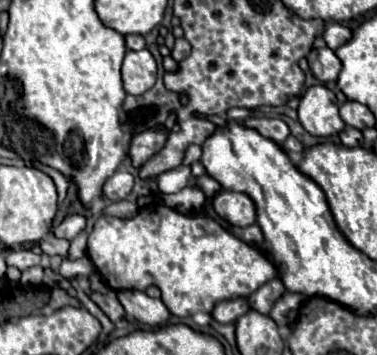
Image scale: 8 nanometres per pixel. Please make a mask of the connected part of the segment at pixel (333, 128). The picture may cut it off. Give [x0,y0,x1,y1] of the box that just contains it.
[298,84,346,138]

